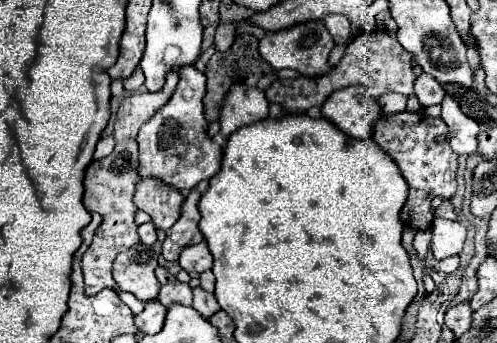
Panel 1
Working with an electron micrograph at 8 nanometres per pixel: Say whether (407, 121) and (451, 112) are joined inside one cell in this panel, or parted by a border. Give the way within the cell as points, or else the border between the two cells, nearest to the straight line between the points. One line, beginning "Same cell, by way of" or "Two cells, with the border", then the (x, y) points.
Two cells, with the border (441, 117), (449, 128), (448, 139), (450, 141), (450, 146), (454, 149), (454, 152), (457, 152), (459, 155)

